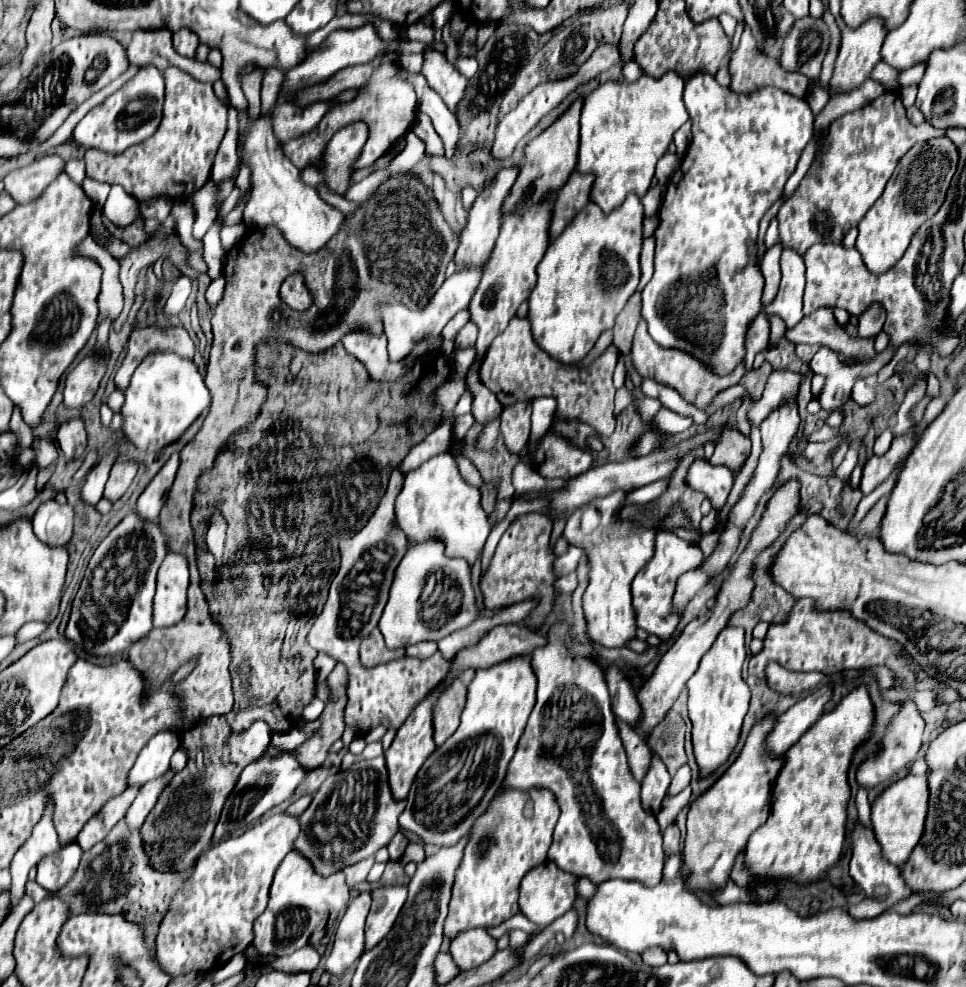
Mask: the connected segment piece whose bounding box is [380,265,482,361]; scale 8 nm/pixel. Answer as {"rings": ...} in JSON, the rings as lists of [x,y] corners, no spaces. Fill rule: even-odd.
{"rings":[[[474,265],[474,267],[466,267],[466,269],[458,269],[452,277],[448,277],[444,281],[444,285],[436,291],[436,295],[430,299],[430,303],[424,309],[418,311],[410,311],[404,305],[396,303],[396,305],[380,305],[380,321],[384,327],[384,335],[388,337],[388,353],[390,353],[390,361],[402,361],[406,357],[406,353],[412,351],[412,347],[416,343],[420,343],[426,337],[432,335],[440,335],[444,325],[460,311],[466,309],[478,289],[478,281],[482,279],[482,265]]]}

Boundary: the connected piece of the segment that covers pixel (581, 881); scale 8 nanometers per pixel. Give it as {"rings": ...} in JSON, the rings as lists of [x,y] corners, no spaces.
{"rings":[[[578,877],[576,887],[578,887],[578,895],[580,895],[582,899],[586,899],[586,901],[590,901],[590,897],[594,897],[594,889],[598,889],[598,887],[596,887],[592,881],[588,881],[586,877]]]}

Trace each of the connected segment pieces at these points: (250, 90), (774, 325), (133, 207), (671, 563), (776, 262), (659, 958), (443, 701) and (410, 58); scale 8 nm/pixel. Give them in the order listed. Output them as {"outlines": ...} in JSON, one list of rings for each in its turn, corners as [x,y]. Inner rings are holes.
{"outlines":[[[[246,73],[242,77],[242,91],[250,105],[250,119],[260,117],[260,87],[262,87],[262,73]]],[[[774,315],[774,317],[770,317],[770,329],[772,329],[770,341],[778,341],[784,335],[784,331],[786,331],[786,323],[780,317]]],[[[112,185],[112,191],[102,207],[102,215],[120,229],[126,229],[140,219],[136,199],[130,197],[120,185]]],[[[658,531],[658,537],[654,539],[654,557],[644,565],[644,569],[638,571],[638,575],[632,581],[632,601],[634,601],[634,609],[636,609],[636,621],[640,629],[646,629],[648,633],[660,637],[660,639],[668,639],[676,625],[680,623],[684,613],[672,613],[672,595],[676,589],[676,581],[682,573],[688,573],[690,569],[698,569],[704,561],[704,555],[700,551],[698,545],[688,543],[680,537],[676,537],[674,533],[666,533],[666,531]]],[[[780,244],[768,249],[766,255],[762,257],[762,263],[760,263],[764,279],[766,279],[764,297],[762,297],[764,305],[770,305],[772,299],[776,297],[776,293],[778,293],[778,285],[780,285],[780,251],[782,251]]],[[[650,949],[650,951],[644,951],[642,953],[642,961],[648,963],[648,965],[664,965],[666,963],[666,953],[662,953],[662,949]]],[[[456,677],[446,691],[440,693],[434,713],[432,713],[432,725],[434,725],[434,743],[440,747],[460,725],[460,713],[464,707],[466,695],[464,695],[464,679]]],[[[404,55],[400,59],[400,65],[408,71],[408,73],[420,73],[422,71],[422,55]]]]}

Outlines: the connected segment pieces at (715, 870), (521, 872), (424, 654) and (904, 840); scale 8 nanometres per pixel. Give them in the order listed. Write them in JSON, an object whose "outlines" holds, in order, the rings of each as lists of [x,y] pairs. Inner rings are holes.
{"outlines":[[[[768,713],[762,719],[758,719],[744,743],[742,753],[738,759],[730,765],[730,769],[704,793],[700,795],[688,811],[688,823],[686,823],[686,841],[684,841],[684,853],[682,863],[690,869],[686,889],[700,889],[708,893],[710,889],[722,889],[726,881],[730,879],[730,871],[734,865],[736,855],[744,845],[748,843],[750,833],[766,823],[766,817],[770,813],[770,795],[774,781],[784,765],[782,755],[772,755],[766,747],[768,735],[774,731],[776,713]],[[750,737],[752,737],[752,763],[750,763]]],[[[548,789],[506,791],[494,797],[488,811],[480,815],[472,827],[472,839],[466,845],[462,865],[456,873],[444,937],[452,941],[458,933],[472,927],[496,927],[520,911],[520,881],[528,871],[548,861],[546,853],[558,815],[560,809]]],[[[434,641],[418,643],[418,645],[414,645],[414,657],[428,659],[428,657],[432,656],[437,650],[437,644]]],[[[908,775],[900,781],[892,783],[876,799],[876,803],[872,807],[872,827],[874,827],[874,835],[876,835],[878,843],[882,845],[882,855],[892,865],[902,867],[908,861],[914,845],[918,845],[918,841],[922,837],[922,825],[926,821],[928,797],[930,797],[930,789],[928,789],[926,777]]]]}

